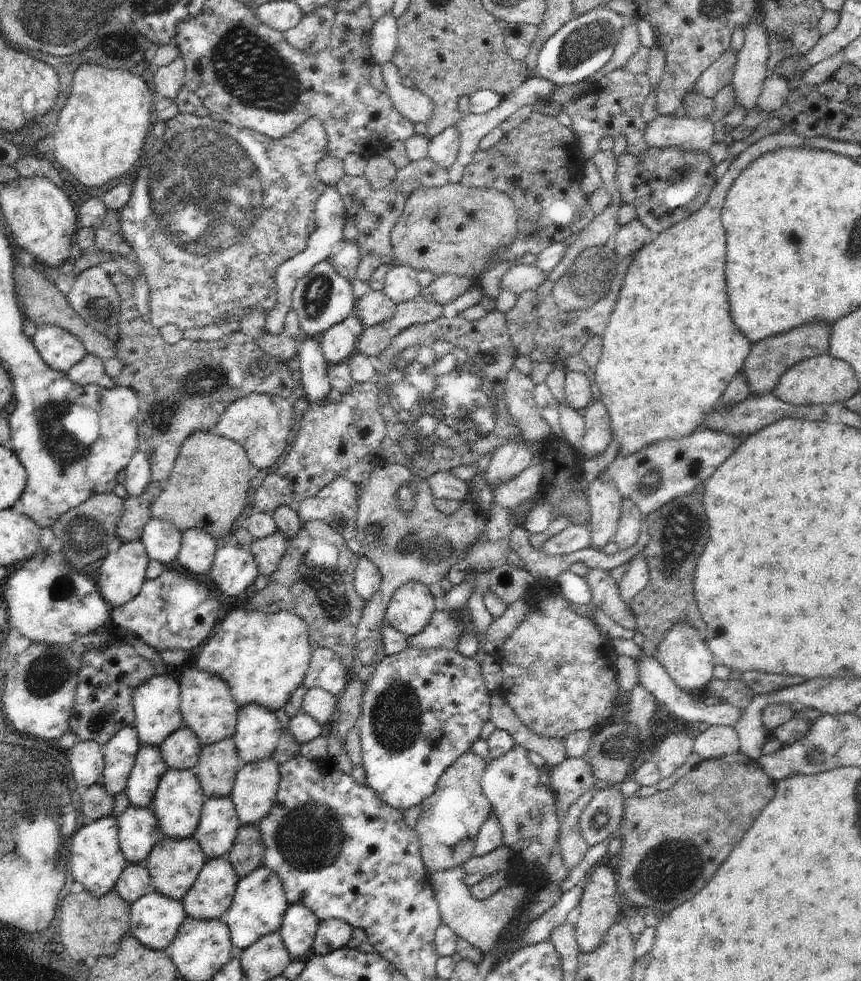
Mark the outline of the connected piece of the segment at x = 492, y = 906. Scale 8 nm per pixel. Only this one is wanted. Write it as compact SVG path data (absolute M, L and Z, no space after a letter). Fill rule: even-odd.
M456 866L446 872L437 872L430 876L430 885L439 904L442 923L449 926L457 936L479 948L483 955L497 946L498 934L506 928L516 914L520 914L528 903L528 892L525 886L504 887L495 892L490 898L474 900L470 889L463 882L463 868Z

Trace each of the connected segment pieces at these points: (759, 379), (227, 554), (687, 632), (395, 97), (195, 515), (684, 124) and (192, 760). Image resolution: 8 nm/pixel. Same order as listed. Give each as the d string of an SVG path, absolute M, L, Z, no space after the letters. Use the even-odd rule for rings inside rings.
M810 322L806 326L794 328L792 332L786 332L780 336L770 336L766 340L751 345L742 370L746 376L748 388L750 388L750 396L774 392L774 388L778 386L778 380L782 378L784 372L788 372L790 368L794 368L804 359L828 353L831 332L831 326L828 326L826 322Z
M233 541L217 549L207 574L215 584L216 590L220 590L227 598L238 596L248 586L255 584L260 572L252 551L248 552Z
M674 624L666 638L662 640L659 646L658 655L654 656L672 676L672 680L685 691L705 688L712 682L712 671L716 665L712 651L708 648L707 642L704 639L703 632L687 624Z
M392 62L381 65L383 80L388 88L387 93L394 108L410 122L424 122L434 116L434 102L426 93L402 84L398 67Z
M213 431L193 432L183 443L176 457L170 476L167 478L162 492L151 506L152 519L172 522L178 532L186 532L191 528L204 530L216 540L234 533L234 523L242 514L248 500L250 486L251 463L247 452L234 440L218 436Z
M687 114L658 115L646 128L644 142L654 149L680 148L684 152L702 150L709 154L714 143L714 125L707 118L690 118Z
M184 725L159 746L168 770L193 769L198 762L201 748L198 736Z

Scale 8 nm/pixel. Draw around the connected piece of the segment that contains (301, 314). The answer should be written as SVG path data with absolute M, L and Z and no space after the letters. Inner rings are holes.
M329 261L320 262L306 276L297 282L292 298L291 309L298 316L301 332L304 337L320 339L336 324L344 322L355 313L355 302L352 284L340 276Z

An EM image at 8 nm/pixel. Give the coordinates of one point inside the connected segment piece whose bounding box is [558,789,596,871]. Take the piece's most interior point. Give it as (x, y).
(573, 847)

